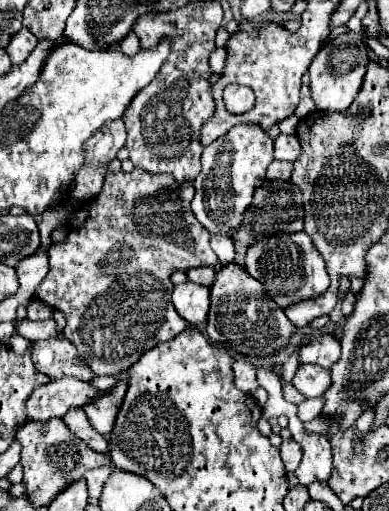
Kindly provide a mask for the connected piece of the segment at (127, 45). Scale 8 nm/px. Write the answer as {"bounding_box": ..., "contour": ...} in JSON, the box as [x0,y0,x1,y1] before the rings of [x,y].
{"bounding_box":[120,30,140,56],"contour":[[[130,30],[128,32],[128,36],[120,42],[120,48],[124,50],[124,56],[132,56],[132,54],[136,54],[136,50],[140,48],[140,40],[136,38],[136,34]]]}

